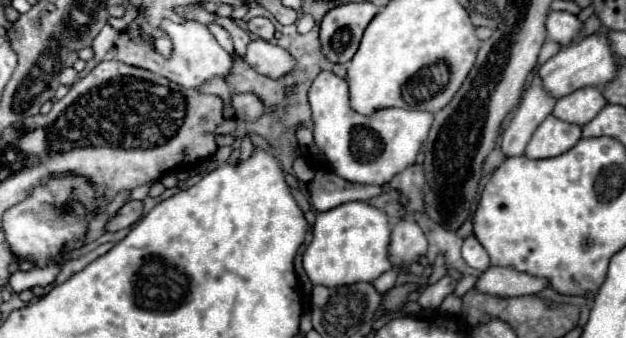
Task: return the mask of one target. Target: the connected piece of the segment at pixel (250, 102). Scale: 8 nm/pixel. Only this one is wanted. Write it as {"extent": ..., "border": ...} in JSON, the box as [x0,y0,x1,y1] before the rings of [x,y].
{"extent":[231,93,262,121],"border":[[[250,93],[248,95],[233,95],[231,102],[234,109],[238,111],[238,115],[244,119],[254,121],[262,113],[262,101],[256,95],[250,95]]]}

